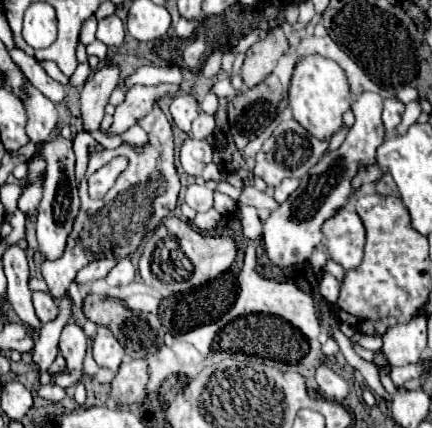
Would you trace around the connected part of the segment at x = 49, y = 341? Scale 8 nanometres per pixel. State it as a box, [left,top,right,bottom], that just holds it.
[33,295,71,373]

